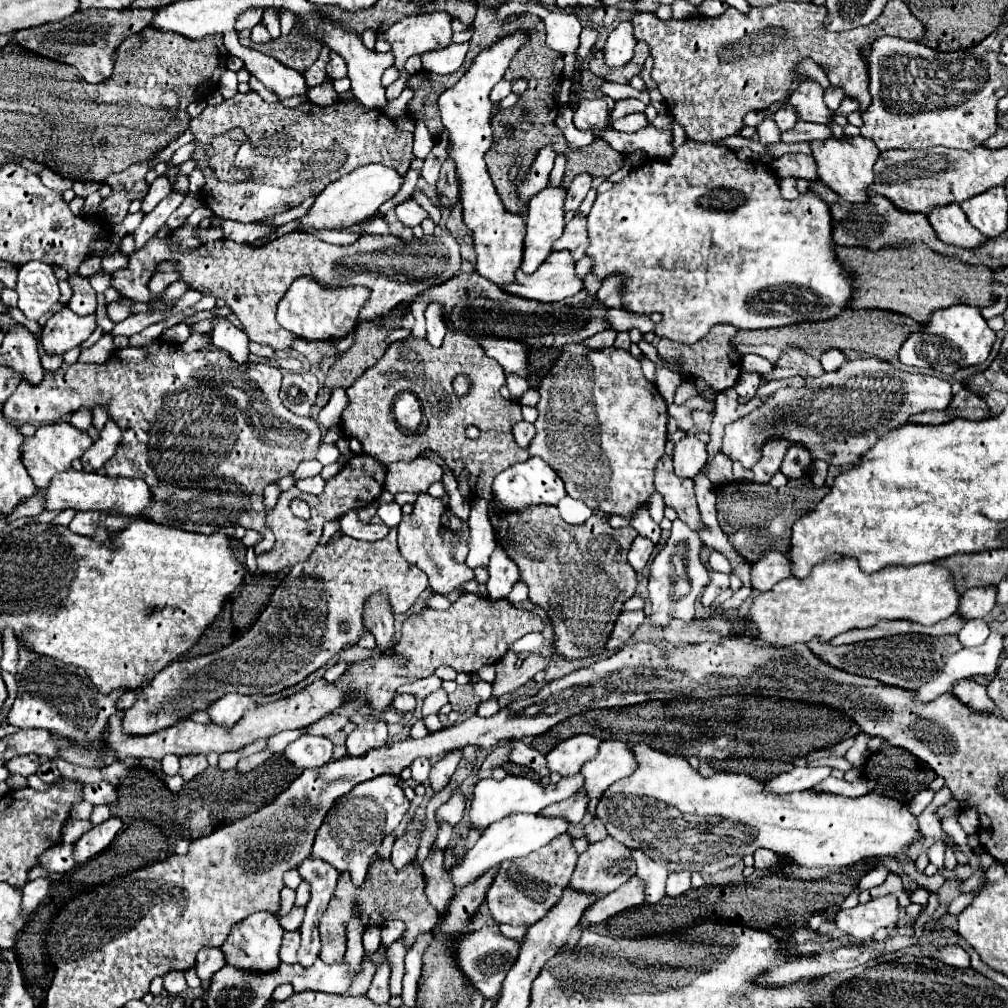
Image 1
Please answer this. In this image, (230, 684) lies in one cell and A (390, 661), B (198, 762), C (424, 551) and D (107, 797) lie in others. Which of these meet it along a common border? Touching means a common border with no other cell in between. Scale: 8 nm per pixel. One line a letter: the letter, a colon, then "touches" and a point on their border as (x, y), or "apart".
A: touches (147, 733)
B: apart
C: touches (408, 560)
D: apart

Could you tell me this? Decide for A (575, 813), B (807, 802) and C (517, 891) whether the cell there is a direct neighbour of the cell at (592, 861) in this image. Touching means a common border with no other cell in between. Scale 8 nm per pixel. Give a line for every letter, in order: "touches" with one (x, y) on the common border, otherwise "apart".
A: apart
B: touches (620, 842)
C: touches (572, 872)

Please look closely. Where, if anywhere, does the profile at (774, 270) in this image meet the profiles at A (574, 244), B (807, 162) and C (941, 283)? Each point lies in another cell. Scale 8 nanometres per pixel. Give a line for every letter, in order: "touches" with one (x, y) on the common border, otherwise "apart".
A: touches (587, 234)
B: touches (773, 171)
C: touches (847, 272)

